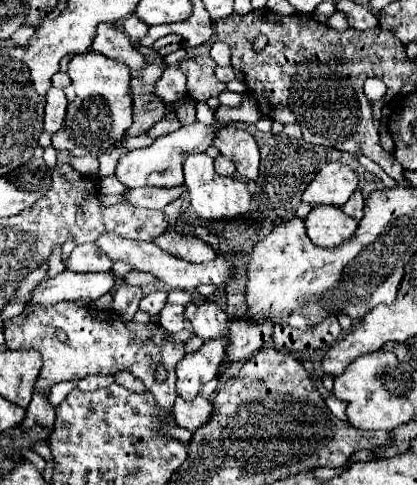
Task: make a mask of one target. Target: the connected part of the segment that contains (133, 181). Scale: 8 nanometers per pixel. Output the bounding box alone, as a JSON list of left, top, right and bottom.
[116,123,214,189]

